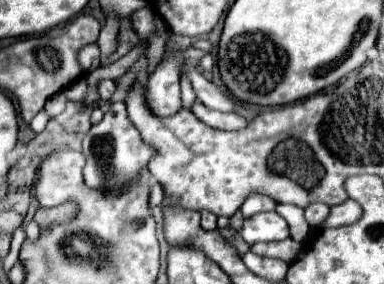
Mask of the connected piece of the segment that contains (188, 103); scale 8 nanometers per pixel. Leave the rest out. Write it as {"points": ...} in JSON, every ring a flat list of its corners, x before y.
{"points":[[186,75,181,76,180,85,181,85,182,106,187,110,191,110,193,102,196,99,196,96,193,91,192,85]]}

